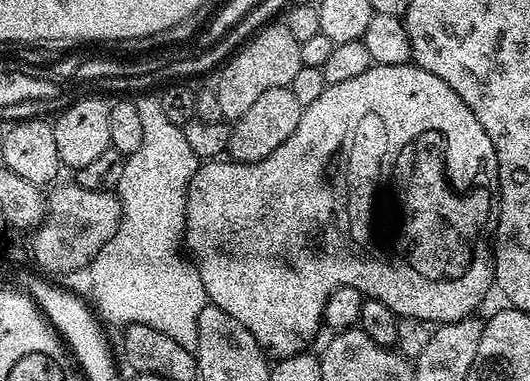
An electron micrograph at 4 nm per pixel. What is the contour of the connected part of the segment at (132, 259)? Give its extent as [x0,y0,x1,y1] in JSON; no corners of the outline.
[89,93,209,351]

